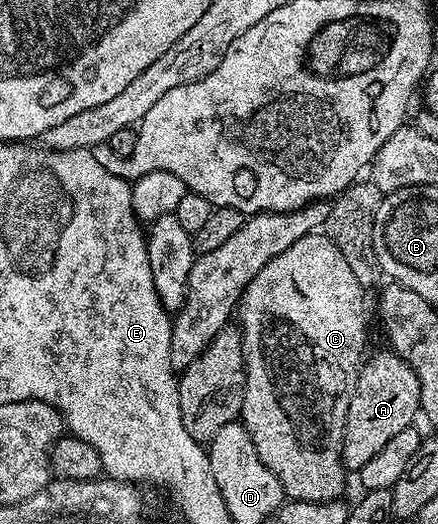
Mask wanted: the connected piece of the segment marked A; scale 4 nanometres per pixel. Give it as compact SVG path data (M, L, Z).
M371 351L363 359L362 366L358 369L358 381L354 387L354 393L348 402L348 418L342 443L342 462L350 470L362 468L364 462L376 458L376 454L380 454L380 450L384 450L384 446L388 446L388 442L396 438L396 434L400 434L400 430L411 427L415 423L414 415L417 417L420 412L418 406L420 382L416 378L414 369L403 362L399 356L394 355L393 351L385 351L374 353Z

